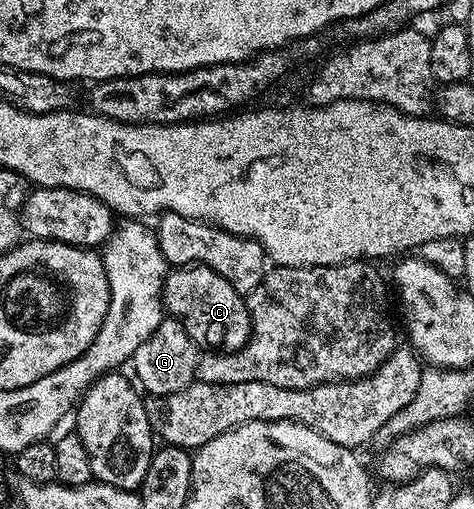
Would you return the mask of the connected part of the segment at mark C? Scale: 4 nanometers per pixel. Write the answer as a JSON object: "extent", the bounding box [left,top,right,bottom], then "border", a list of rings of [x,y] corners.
{"extent":[161,266,254,353],"border":[[[177,266],[165,274],[165,285],[161,287],[163,308],[170,317],[178,320],[194,343],[205,350],[216,350],[218,353],[239,351],[248,344],[254,335],[254,322],[249,316],[246,297],[227,282],[215,270],[200,266]]]}

